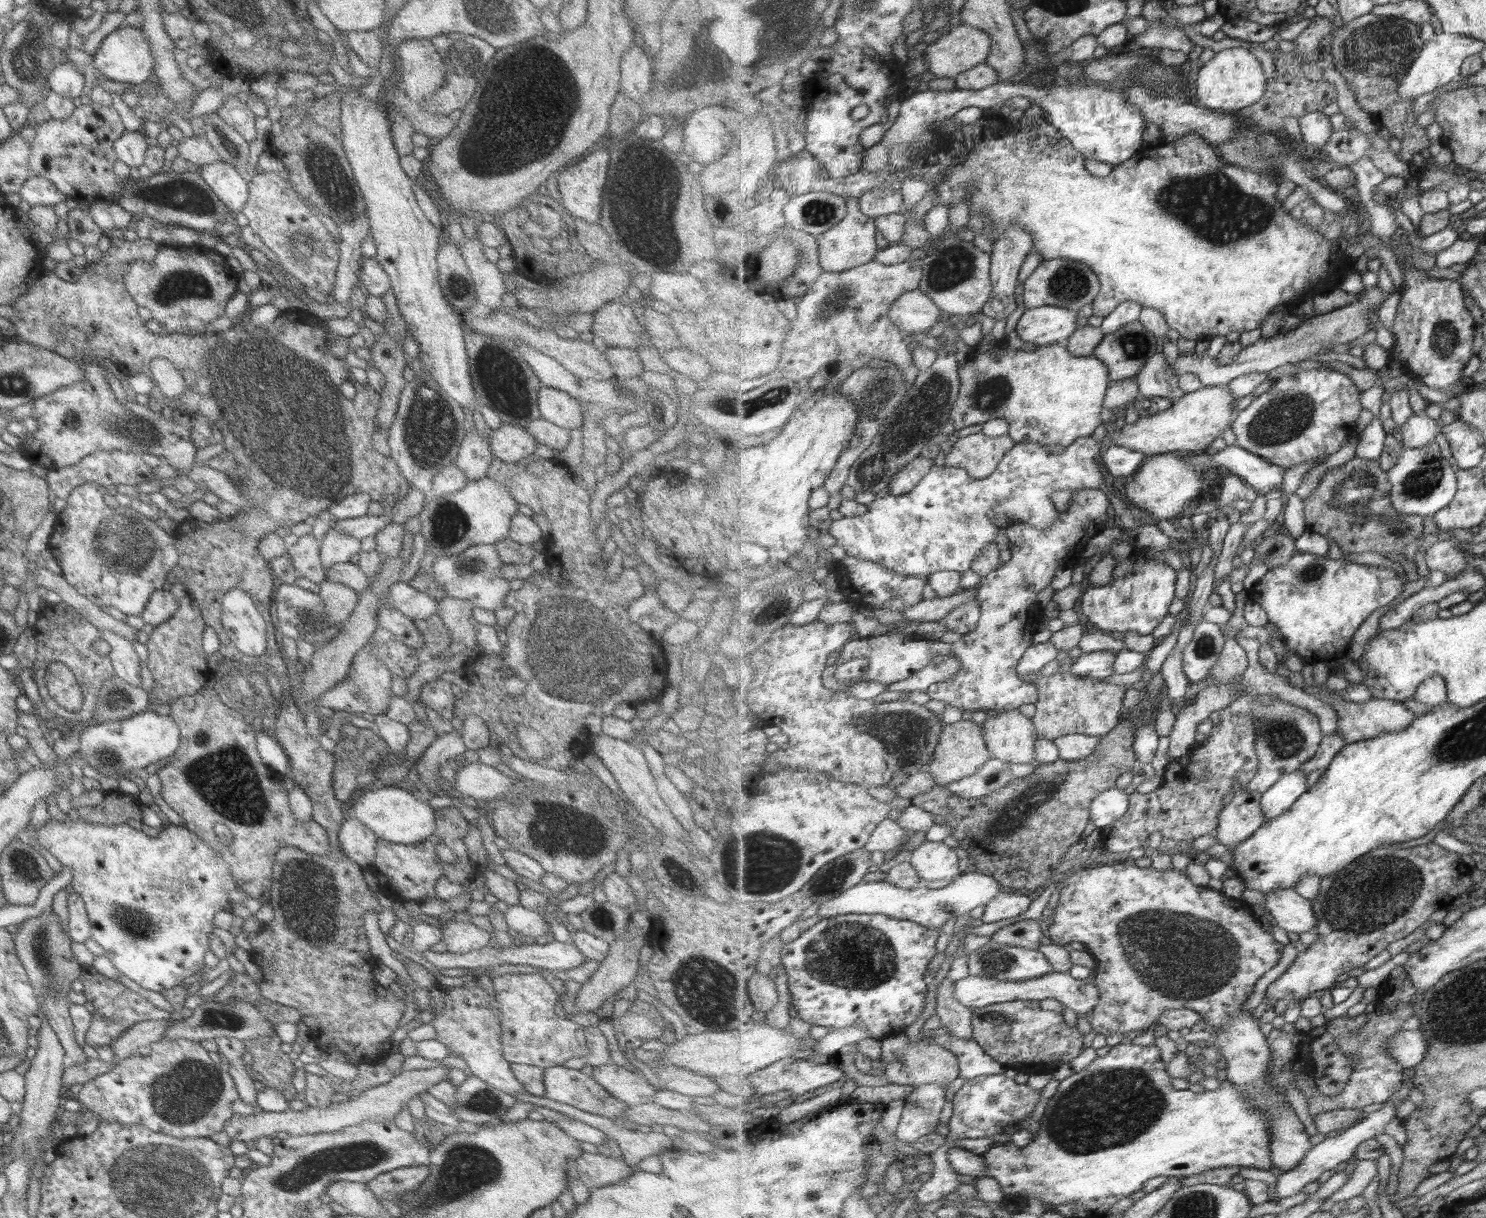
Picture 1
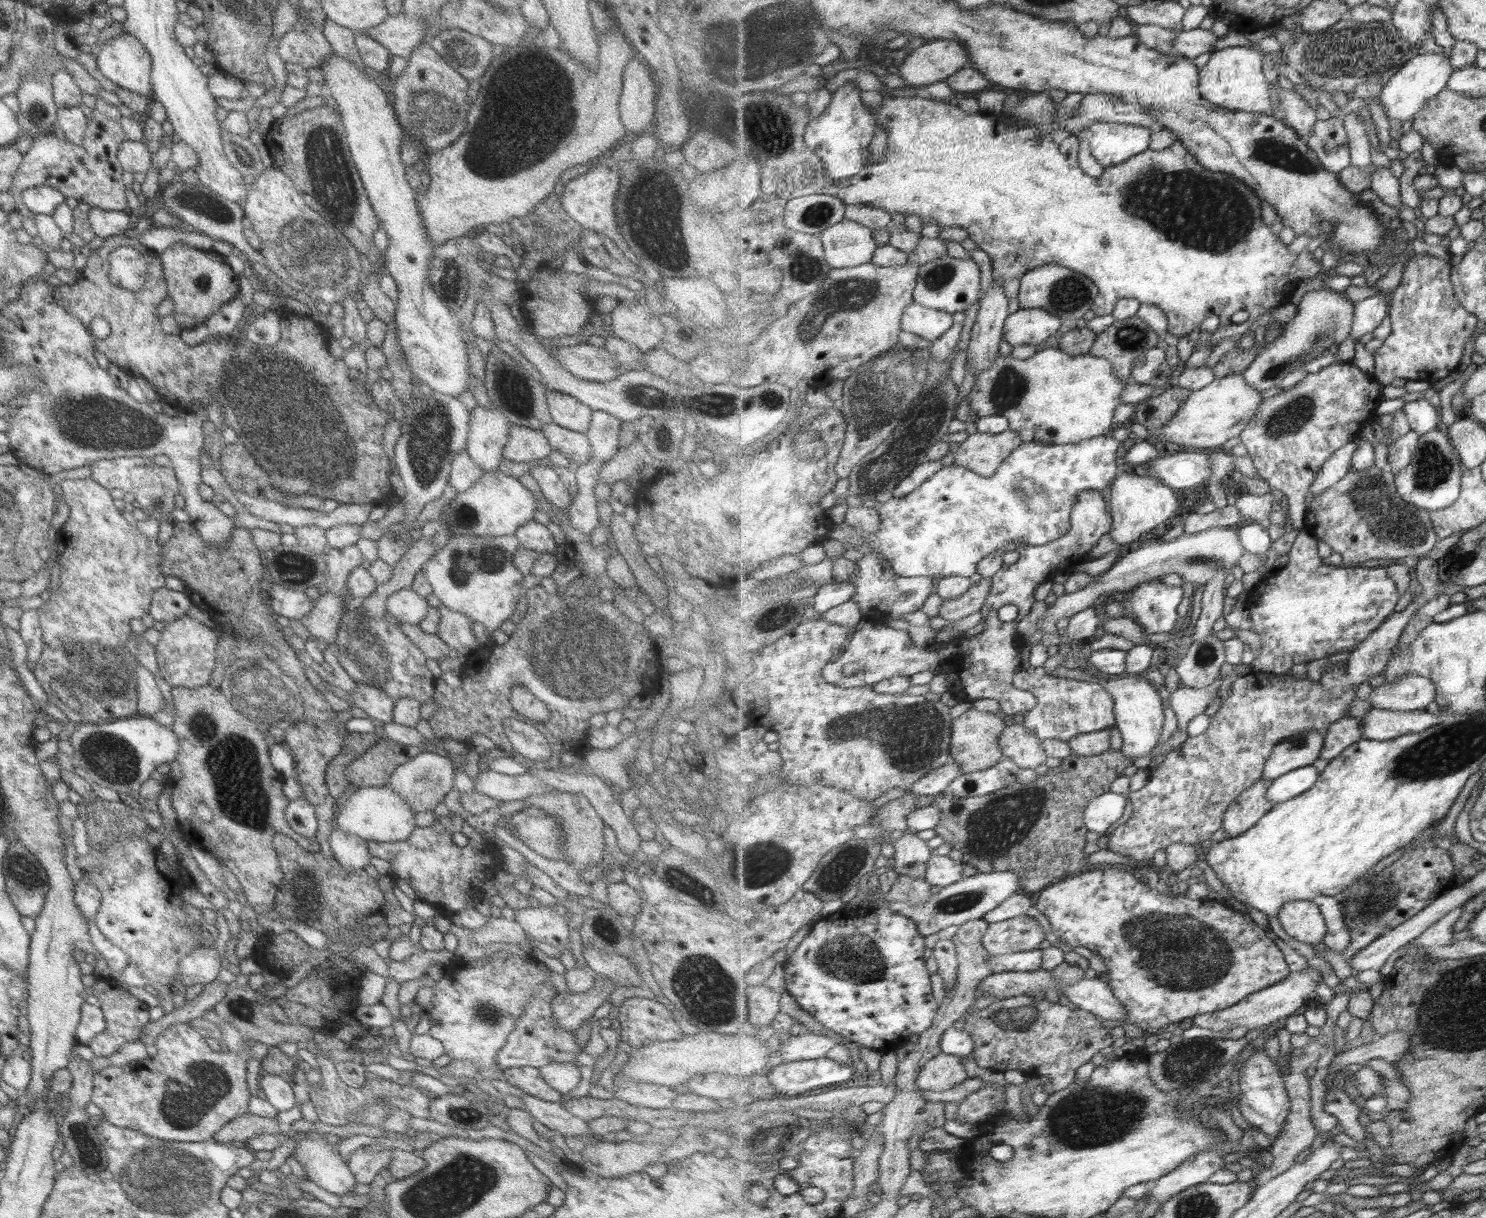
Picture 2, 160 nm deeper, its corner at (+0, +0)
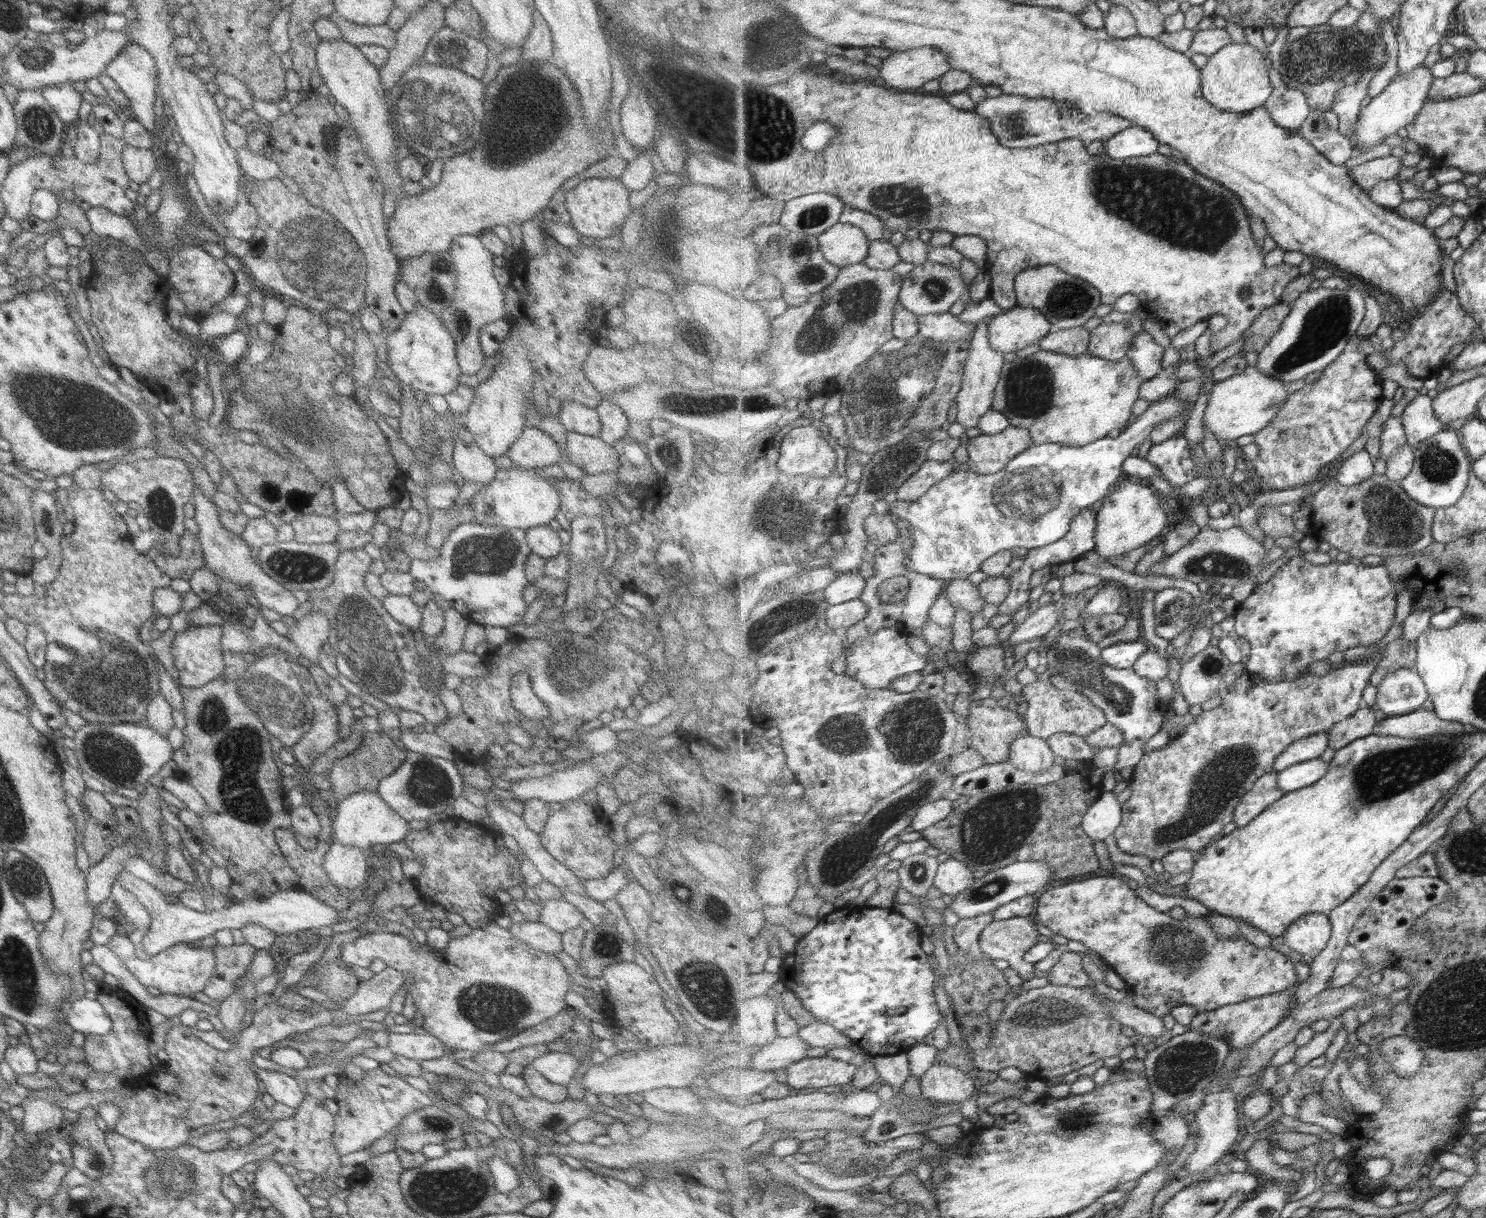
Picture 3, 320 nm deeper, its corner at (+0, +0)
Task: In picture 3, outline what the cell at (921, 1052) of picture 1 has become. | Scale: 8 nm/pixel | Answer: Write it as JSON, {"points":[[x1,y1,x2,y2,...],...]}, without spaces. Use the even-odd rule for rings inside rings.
{"points":[[938,1060,922,1076,921,1086,923,1096,937,1103,965,1102,978,1090,973,1077]]}

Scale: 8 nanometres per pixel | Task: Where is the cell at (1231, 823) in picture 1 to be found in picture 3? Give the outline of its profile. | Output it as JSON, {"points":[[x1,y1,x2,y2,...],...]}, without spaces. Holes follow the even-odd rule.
{"points":[[1275,770,1262,776,1237,805,1237,810,1234,813,1234,822,1237,827,1247,826,1265,809,1280,801,1286,793,1286,790,1279,786,1278,773]]}

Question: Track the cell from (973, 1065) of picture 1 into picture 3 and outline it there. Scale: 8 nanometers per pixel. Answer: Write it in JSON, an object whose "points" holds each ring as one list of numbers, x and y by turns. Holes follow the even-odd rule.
{"points":[[850,903,827,917,820,918,818,925,809,934,796,941,796,948,793,951,788,951,786,959,777,963,775,967,780,973,781,982,801,1000,804,1009,815,1016,817,1020,830,1024,839,1032,846,1034,855,1043,858,1050,876,1057,905,1053,920,1040,927,1038,941,1024,941,1018,943,1018,939,1012,937,1000,935,1000,934,990,935,982,937,982,935,969,929,962,929,955,921,948,921,937,925,932,926,930,921,929,915,922,911,922,909,918,905,918,903,914,895,912,893,908,869,908]]}

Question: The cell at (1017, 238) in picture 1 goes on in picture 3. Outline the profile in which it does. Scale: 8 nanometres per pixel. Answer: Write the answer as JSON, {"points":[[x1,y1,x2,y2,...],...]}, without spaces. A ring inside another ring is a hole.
{"points":[[985,317,976,325,976,329,970,342,969,350,972,353,969,355,966,362,964,386,961,388,961,393,956,399,957,417,956,422,966,428,978,428,980,419,991,411,993,407,993,399,995,399,995,389,1001,381,1001,374,1005,366,1006,360,1002,352,997,352,989,340,989,321,990,317]]}

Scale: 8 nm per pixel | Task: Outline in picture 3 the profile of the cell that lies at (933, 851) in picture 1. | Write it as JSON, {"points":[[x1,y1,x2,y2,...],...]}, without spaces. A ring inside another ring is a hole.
{"points":[[948,859,937,868,934,887,945,895,957,897,975,883,973,872,963,862]]}

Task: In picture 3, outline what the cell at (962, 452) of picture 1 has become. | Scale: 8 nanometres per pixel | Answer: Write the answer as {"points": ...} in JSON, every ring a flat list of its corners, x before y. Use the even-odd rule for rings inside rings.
{"points":[[1009,426,1001,434,985,434,965,440,967,466,979,474,995,474,1013,458,1034,446,1029,430]]}

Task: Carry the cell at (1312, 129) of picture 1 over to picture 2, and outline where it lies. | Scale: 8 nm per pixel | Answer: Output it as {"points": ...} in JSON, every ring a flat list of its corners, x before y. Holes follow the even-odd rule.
{"points":[[1280,88,1273,110,1275,118,1293,127,1301,138,1307,140,1312,135,1313,125,1318,121,1317,112,1296,91]]}

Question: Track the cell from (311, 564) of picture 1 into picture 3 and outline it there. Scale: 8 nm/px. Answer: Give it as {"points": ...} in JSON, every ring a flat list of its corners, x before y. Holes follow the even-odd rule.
{"points":[[301,514,291,523,293,540,301,544,319,545,333,543,340,532,333,517,317,516,317,514]]}

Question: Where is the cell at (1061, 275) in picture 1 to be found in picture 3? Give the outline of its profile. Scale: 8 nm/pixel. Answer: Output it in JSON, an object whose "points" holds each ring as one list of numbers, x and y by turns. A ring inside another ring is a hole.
{"points":[[1053,265,1037,266,1019,273,1016,278,1016,295,1019,306,1036,308,1048,315,1053,332,1085,326,1101,304,1101,292,1096,286]]}

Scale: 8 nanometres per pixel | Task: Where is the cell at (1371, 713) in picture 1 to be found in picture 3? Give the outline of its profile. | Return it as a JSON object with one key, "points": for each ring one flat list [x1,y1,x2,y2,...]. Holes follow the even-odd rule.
{"points":[[1422,707,1409,714,1385,716,1377,727,1380,735,1413,739,1439,734,1465,734,1465,731,1464,724,1439,718,1434,710,1424,710]]}

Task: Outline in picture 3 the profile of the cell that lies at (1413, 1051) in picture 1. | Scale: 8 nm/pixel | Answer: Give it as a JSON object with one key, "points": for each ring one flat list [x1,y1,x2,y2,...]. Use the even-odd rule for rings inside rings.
{"points":[[1327,1060,1322,1067,1302,1066,1289,1079,1288,1092,1280,1100,1284,1114,1297,1117,1300,1102,1307,1094,1319,1093,1321,1082,1335,1066,1335,1060]]}

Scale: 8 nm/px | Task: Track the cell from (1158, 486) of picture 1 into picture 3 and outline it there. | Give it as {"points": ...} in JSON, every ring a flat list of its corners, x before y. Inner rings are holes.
{"points":[[1128,477,1123,478,1114,491,1103,500,1097,512,1099,526,1097,526,1095,550,1106,561,1127,554,1139,546,1145,546,1170,525,1171,520,1168,514,1165,514,1165,510,1167,509,1163,508,1163,504,1155,496,1148,482,1135,484,1129,482]]}

